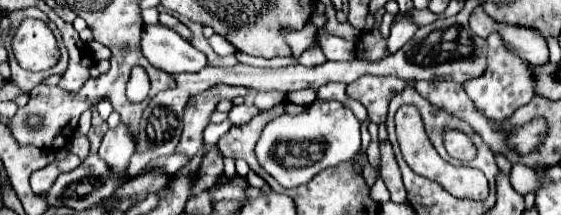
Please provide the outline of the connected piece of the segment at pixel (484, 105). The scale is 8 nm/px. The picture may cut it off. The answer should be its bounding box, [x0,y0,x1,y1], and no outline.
[463,34,533,123]

